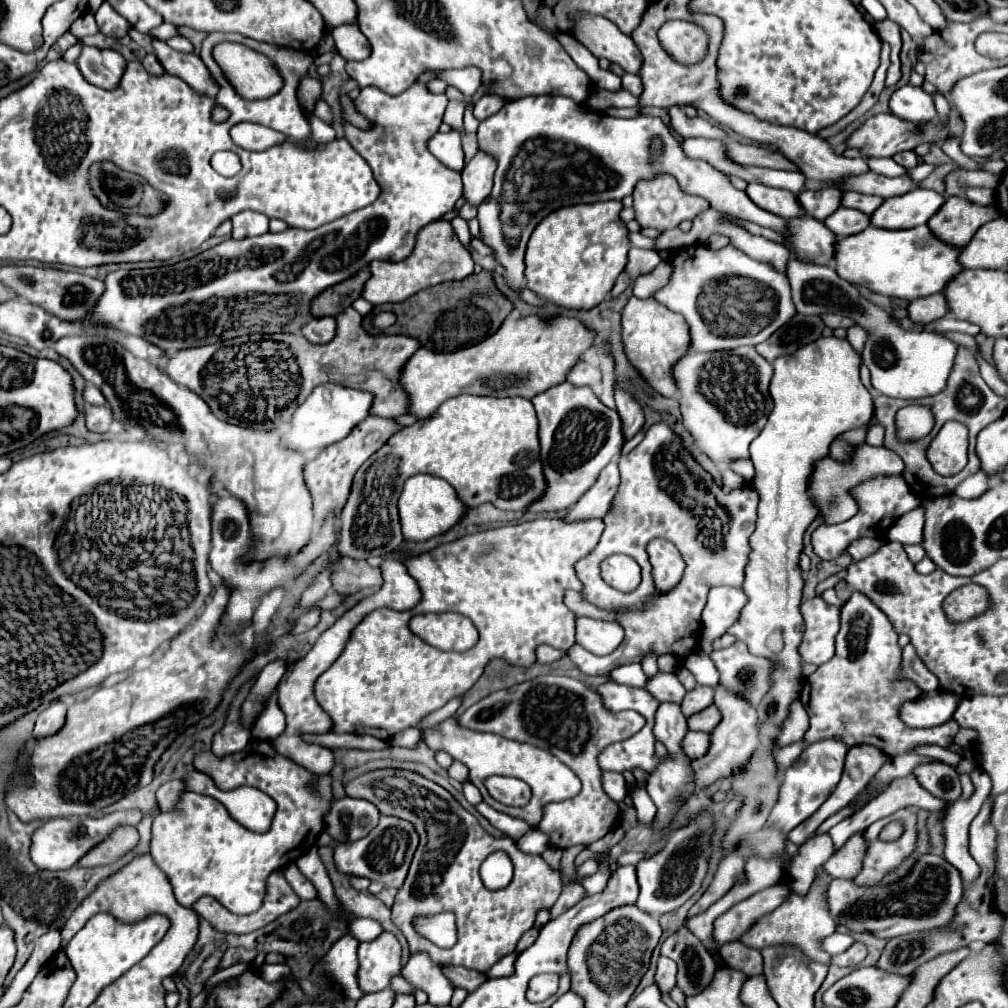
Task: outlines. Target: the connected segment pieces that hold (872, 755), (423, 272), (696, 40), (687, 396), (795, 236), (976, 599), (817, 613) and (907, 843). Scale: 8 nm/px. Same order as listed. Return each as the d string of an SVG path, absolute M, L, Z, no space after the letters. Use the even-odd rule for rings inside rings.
M857 745L857 747L851 747L849 753L847 753L847 759L845 759L845 769L843 769L843 777L839 781L839 785L835 787L835 791L829 795L829 799L813 813L811 817L799 824L795 829L791 830L787 834L787 838L796 845L803 844L811 835L813 835L818 827L831 815L837 813L841 807L847 807L865 787L867 783L873 779L873 775L879 771L879 767L887 761L889 757L881 751L877 751L877 747L873 745Z
M433 221L419 229L417 243L413 253L403 261L371 261L369 263L371 277L365 281L361 297L371 305L381 303L397 303L415 295L417 291L443 283L465 279L473 273L473 257L469 249L459 241L449 221Z
M669 21L659 31L661 45L681 63L697 63L707 49L707 35L687 21Z
M737 347L733 351L713 353L687 353L673 365L671 377L679 389L683 425L691 433L693 443L715 463L727 465L731 459L749 457L749 443L761 433L769 413L773 411L773 399L769 395L771 375L771 363L761 359L761 355L757 355L753 347Z
M809 215L789 219L783 239L797 261L817 265L831 265L833 261L835 235L821 221Z
M969 583L969 585L957 587L955 591L951 591L945 597L943 607L951 623L963 623L963 621L969 621L985 613L991 607L991 601L989 601L989 593L985 587Z
M817 595L813 599L805 599L799 609L805 621L799 655L803 663L823 665L835 655L835 635L839 631L839 609L835 605L825 603Z
M901 809L885 819L875 821L869 829L865 829L865 839L869 843L869 849L863 859L863 869L855 877L855 881L869 885L869 883L879 883L887 871L895 869L903 861L903 857L913 853L913 849L915 849L915 813L911 813L909 809ZM891 821L901 821L905 831L895 841L881 841L879 833Z

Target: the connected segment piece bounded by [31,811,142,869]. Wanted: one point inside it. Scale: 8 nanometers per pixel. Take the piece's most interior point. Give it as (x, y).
(60, 843)

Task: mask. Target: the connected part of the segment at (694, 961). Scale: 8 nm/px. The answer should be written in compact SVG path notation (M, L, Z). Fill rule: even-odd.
M687 927L677 929L665 939L661 945L661 955L677 963L677 987L685 997L697 995L711 985L717 963Z

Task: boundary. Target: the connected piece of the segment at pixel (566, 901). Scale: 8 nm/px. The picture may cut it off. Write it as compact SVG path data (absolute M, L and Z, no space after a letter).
M569 881L569 883L563 887L563 891L561 891L559 899L555 901L555 905L549 909L551 919L555 919L555 917L559 917L561 913L565 913L567 909L571 909L579 899L583 899L583 895L585 895L585 889L581 887L581 883Z

